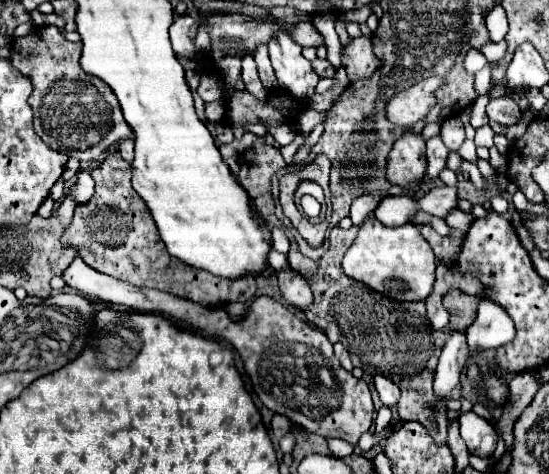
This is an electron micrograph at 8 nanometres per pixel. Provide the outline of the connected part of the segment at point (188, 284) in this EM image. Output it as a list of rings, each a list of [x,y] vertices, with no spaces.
[[[111,152],[99,168],[91,170],[91,176],[95,180],[95,196],[87,204],[75,208],[73,220],[61,236],[61,244],[65,248],[73,248],[87,266],[135,286],[171,292],[207,308],[229,302],[247,302],[253,298],[257,284],[251,274],[239,280],[227,280],[195,270],[181,260],[169,258],[165,244],[159,240],[157,226],[147,204],[131,186],[131,166],[121,158],[119,152]]]

